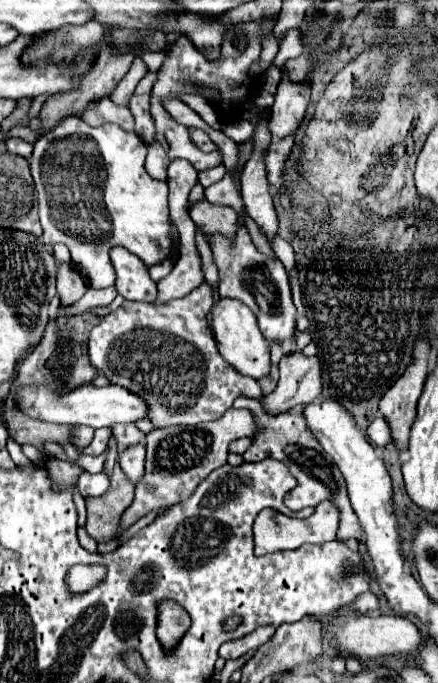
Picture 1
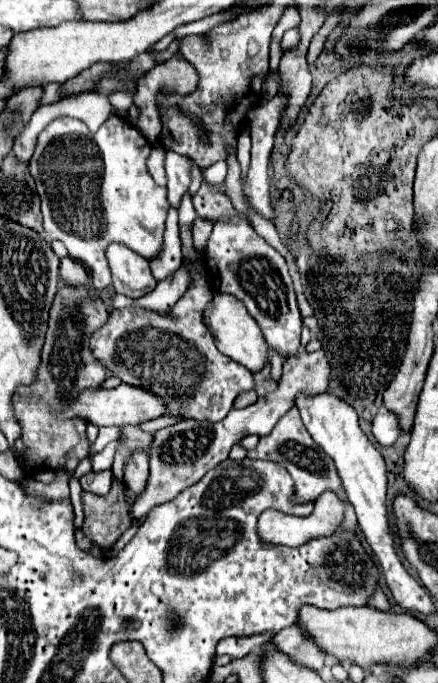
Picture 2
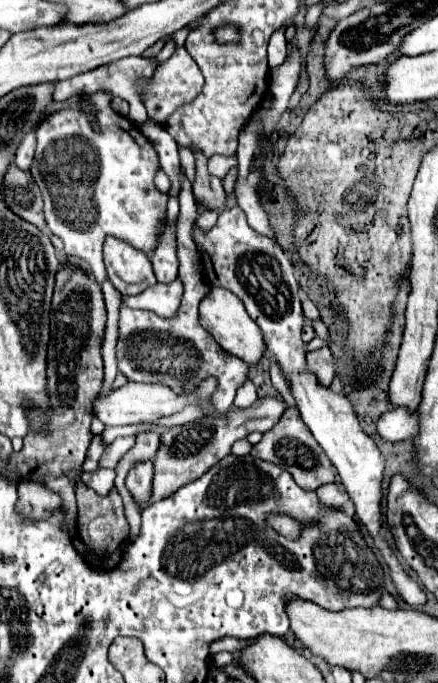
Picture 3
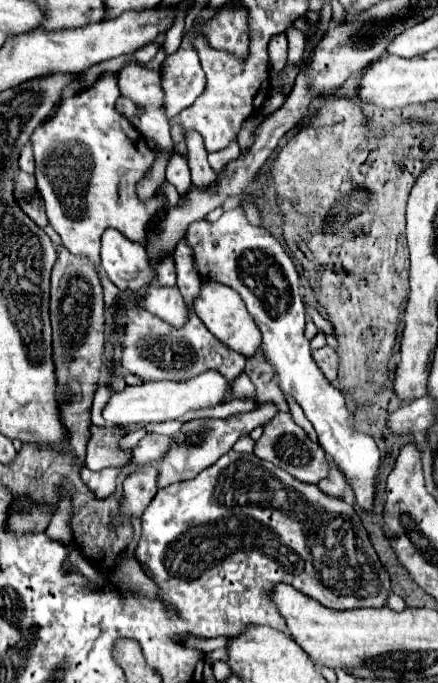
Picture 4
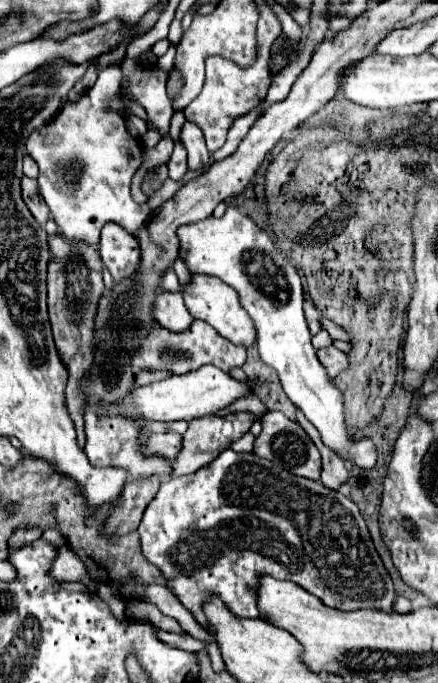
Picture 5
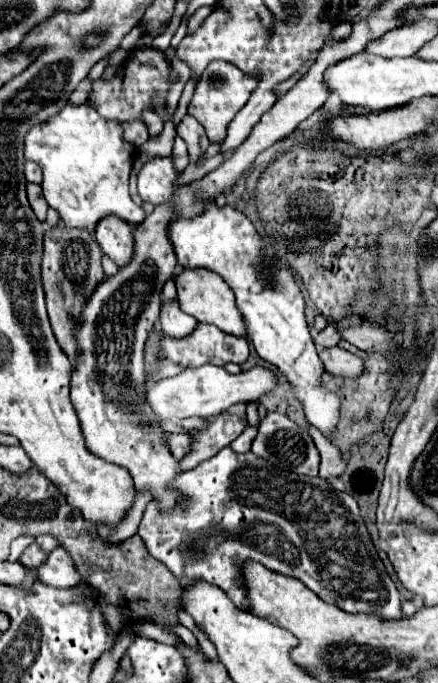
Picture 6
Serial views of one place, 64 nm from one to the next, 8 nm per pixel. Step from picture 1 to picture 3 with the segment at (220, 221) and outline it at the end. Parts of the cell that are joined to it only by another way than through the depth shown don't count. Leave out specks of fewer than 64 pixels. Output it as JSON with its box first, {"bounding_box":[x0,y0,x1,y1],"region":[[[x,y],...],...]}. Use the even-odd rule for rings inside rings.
{"bounding_box":[192,148,226,208],"region":[[[194,148],[192,152],[196,158],[196,176],[192,182],[192,190],[194,190],[196,200],[208,204],[208,208],[222,208],[224,198],[226,198],[226,192],[222,188],[222,180],[208,172],[204,152],[200,152],[198,148]]]}

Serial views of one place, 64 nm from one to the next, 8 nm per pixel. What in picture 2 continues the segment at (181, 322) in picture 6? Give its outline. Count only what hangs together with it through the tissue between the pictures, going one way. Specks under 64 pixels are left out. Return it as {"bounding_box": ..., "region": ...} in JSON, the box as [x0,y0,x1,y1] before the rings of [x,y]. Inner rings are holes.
{"bounding_box":[114,266,188,314],"region":[[[182,266],[176,274],[170,276],[170,280],[158,282],[158,286],[152,292],[140,296],[136,300],[122,296],[122,294],[116,294],[114,296],[114,308],[140,306],[146,310],[156,310],[160,314],[168,314],[186,290],[188,290],[188,270]]]}

